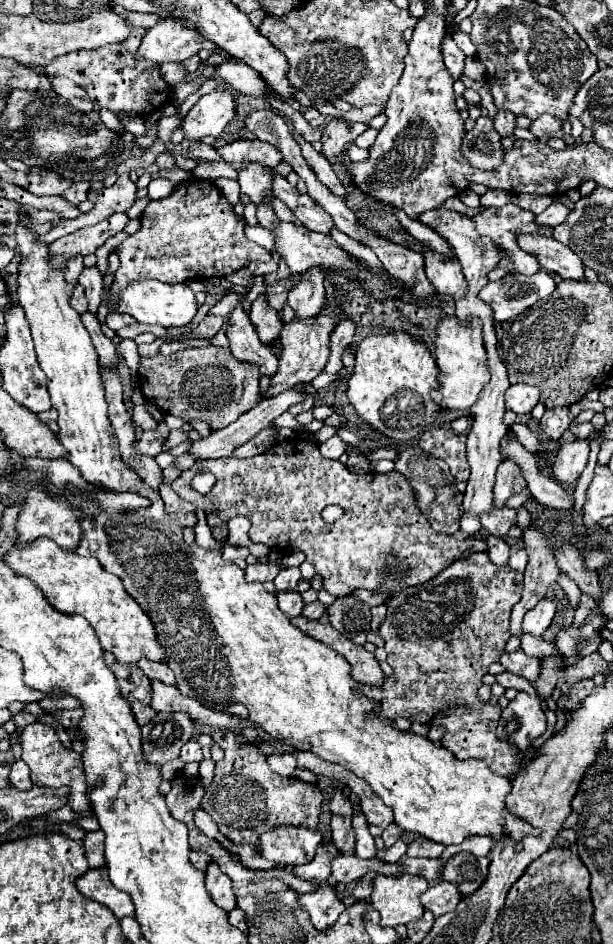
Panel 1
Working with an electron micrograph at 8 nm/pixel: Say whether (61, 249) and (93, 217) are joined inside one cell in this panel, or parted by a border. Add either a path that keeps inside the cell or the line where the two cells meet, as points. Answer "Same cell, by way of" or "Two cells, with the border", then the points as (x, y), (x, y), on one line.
Two cells, with the border (49, 244), (54, 243), (56, 239), (64, 235), (76, 232), (78, 229), (97, 225), (100, 221), (116, 213), (126, 212)

